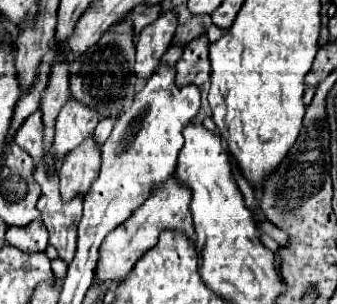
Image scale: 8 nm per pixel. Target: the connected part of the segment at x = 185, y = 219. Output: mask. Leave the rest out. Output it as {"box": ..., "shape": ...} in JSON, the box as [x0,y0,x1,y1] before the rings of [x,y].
{"box":[95,176,195,284],"shape":[[[171,176],[171,182],[167,182],[167,186],[163,186],[163,190],[155,190],[155,194],[151,194],[151,198],[147,198],[147,202],[143,206],[139,206],[139,210],[135,210],[135,214],[123,222],[123,226],[117,226],[111,234],[107,234],[107,238],[103,240],[101,248],[99,248],[99,262],[95,268],[95,284],[103,284],[103,282],[123,282],[135,262],[155,246],[159,234],[163,230],[177,230],[187,234],[189,238],[195,238],[195,228],[191,222],[191,212],[189,212],[189,198],[191,194],[187,194],[185,186],[179,186],[179,182],[175,182],[175,176]]]}

